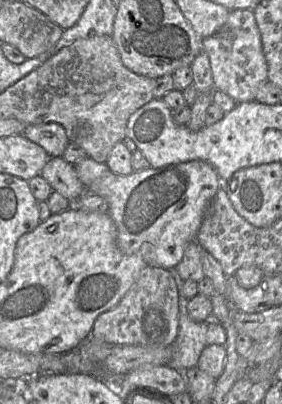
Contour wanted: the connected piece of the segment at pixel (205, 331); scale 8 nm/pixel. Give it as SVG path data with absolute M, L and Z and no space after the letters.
M176 267L170 269L179 292L179 329L173 342L172 356L167 364L171 368L185 372L196 367L203 349L212 344L224 345L226 333L222 325L214 319L197 322L188 312L189 300L183 296L184 280L179 276Z

